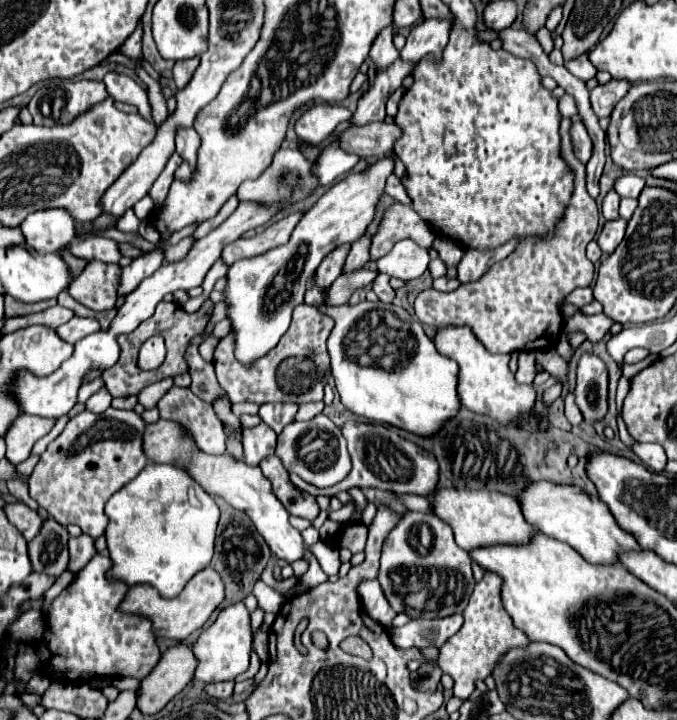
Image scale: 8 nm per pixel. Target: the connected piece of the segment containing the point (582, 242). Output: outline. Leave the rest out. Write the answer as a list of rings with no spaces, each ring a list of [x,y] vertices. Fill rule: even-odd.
[[[562,119],[562,155],[576,173],[576,187],[564,219],[556,227],[552,239],[526,239],[476,283],[460,285],[456,291],[442,293],[436,289],[422,291],[416,297],[414,309],[420,323],[440,329],[444,325],[468,325],[490,353],[540,351],[556,345],[564,317],[560,305],[576,287],[588,287],[594,279],[594,263],[586,257],[586,245],[598,231],[600,211],[596,201],[586,191],[586,167],[574,157],[570,129],[572,121]]]

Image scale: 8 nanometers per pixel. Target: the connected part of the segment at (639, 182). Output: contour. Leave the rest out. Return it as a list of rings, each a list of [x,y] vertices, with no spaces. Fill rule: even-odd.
[[[622,175],[620,179],[616,179],[614,189],[618,191],[620,197],[638,199],[640,191],[644,189],[644,179],[640,179],[640,177],[636,177],[636,175]]]

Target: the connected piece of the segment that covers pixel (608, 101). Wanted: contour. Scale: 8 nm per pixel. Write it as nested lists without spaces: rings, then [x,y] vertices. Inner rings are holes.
[[[610,79],[606,85],[598,85],[590,93],[592,109],[598,117],[610,117],[616,103],[628,93],[630,81],[614,81]]]

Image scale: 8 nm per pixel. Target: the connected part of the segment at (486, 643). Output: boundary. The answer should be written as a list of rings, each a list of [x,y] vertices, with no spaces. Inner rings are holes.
[[[484,573],[484,579],[476,585],[468,607],[464,609],[464,625],[456,635],[452,635],[442,647],[438,657],[438,667],[454,679],[454,697],[468,699],[474,691],[474,681],[486,679],[496,661],[512,647],[526,647],[528,637],[512,625],[510,615],[504,611],[500,601],[502,579],[494,573]]]

